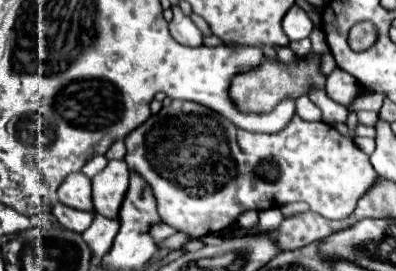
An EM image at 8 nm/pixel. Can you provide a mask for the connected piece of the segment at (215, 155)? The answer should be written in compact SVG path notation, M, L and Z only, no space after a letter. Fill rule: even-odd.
M172 101L156 115L150 115L142 127L130 131L124 141L128 149L124 161L128 163L128 167L138 171L154 189L162 221L194 237L220 233L232 227L238 215L248 209L264 211L294 201L308 203L312 211L326 219L346 219L356 209L358 197L362 197L364 191L368 191L378 177L368 161L368 155L362 153L354 145L354 141L342 137L328 123L308 123L296 113L286 129L268 135L238 129L234 123L222 119L220 113L214 113L204 105L192 101L176 105L176 101ZM288 139L296 139L296 147L290 147Z

